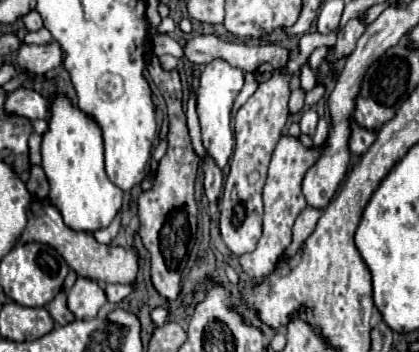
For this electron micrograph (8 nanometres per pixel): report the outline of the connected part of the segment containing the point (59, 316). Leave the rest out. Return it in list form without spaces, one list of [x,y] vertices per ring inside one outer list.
[[[61,290],[61,292],[53,298],[53,302],[47,306],[47,310],[51,312],[51,316],[53,316],[53,320],[55,320],[57,326],[63,326],[63,324],[75,320],[75,316],[71,314],[71,310],[67,308],[65,298],[67,298],[67,296],[65,296],[65,290]]]

